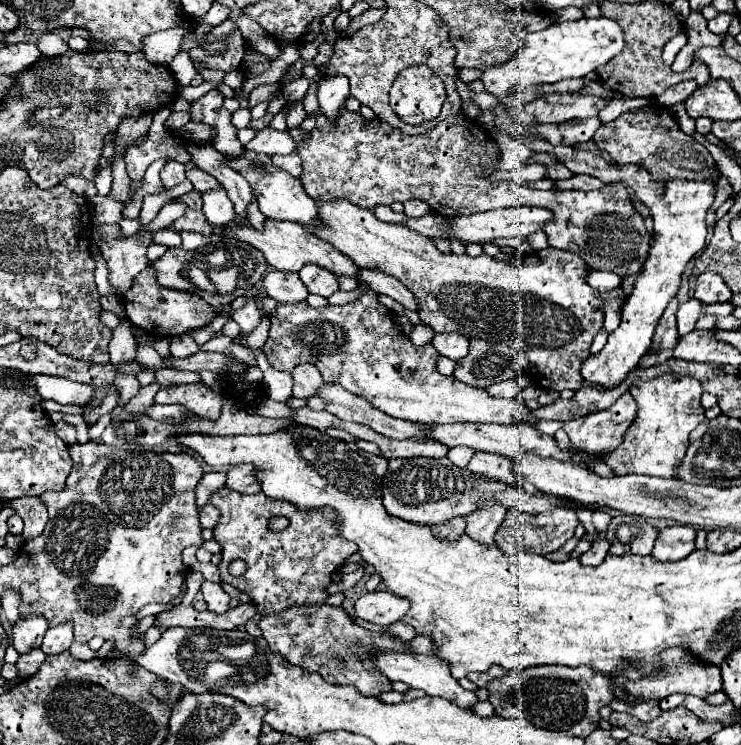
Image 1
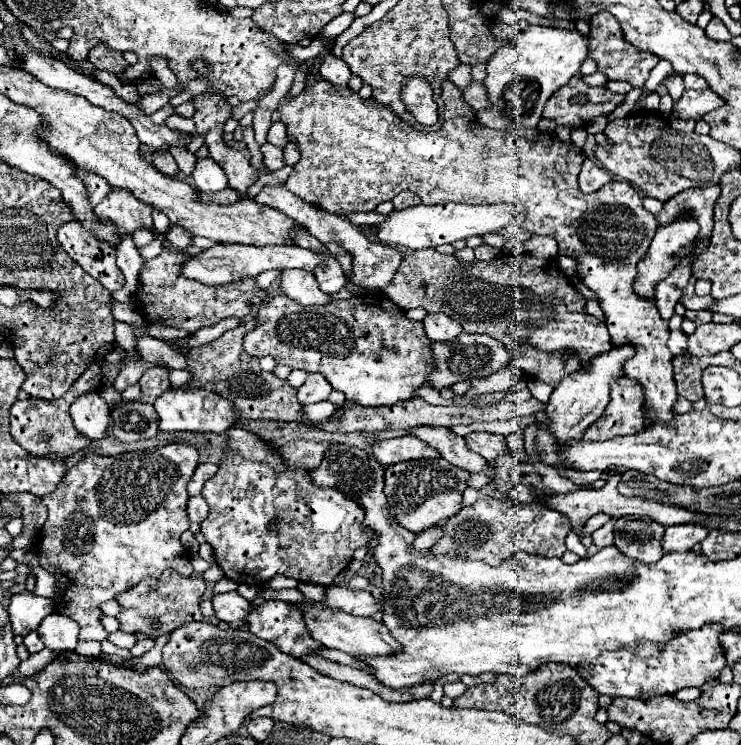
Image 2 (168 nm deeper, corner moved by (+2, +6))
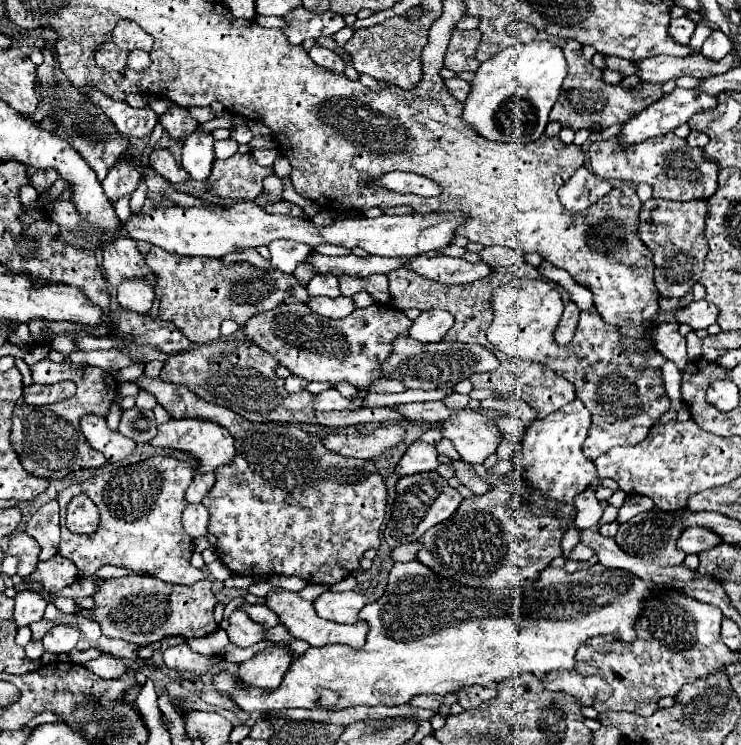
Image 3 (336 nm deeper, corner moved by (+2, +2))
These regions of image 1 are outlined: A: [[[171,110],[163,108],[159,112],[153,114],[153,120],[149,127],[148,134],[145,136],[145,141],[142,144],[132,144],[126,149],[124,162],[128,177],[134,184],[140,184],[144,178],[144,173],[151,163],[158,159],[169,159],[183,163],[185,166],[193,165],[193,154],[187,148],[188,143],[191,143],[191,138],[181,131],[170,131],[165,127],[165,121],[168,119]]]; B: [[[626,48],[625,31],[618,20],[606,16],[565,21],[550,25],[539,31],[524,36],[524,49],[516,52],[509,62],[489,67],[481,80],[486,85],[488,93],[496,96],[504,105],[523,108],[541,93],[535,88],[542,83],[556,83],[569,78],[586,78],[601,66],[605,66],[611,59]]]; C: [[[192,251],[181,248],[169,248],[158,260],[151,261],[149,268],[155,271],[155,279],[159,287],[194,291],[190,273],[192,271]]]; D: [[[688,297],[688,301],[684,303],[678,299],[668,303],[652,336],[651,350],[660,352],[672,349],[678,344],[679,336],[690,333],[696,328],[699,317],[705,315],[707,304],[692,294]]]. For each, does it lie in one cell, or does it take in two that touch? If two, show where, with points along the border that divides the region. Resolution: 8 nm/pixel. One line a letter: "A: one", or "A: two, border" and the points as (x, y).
A: one
B: one
C: one
D: two, border (680, 301), (675, 312), (676, 327), (679, 335)

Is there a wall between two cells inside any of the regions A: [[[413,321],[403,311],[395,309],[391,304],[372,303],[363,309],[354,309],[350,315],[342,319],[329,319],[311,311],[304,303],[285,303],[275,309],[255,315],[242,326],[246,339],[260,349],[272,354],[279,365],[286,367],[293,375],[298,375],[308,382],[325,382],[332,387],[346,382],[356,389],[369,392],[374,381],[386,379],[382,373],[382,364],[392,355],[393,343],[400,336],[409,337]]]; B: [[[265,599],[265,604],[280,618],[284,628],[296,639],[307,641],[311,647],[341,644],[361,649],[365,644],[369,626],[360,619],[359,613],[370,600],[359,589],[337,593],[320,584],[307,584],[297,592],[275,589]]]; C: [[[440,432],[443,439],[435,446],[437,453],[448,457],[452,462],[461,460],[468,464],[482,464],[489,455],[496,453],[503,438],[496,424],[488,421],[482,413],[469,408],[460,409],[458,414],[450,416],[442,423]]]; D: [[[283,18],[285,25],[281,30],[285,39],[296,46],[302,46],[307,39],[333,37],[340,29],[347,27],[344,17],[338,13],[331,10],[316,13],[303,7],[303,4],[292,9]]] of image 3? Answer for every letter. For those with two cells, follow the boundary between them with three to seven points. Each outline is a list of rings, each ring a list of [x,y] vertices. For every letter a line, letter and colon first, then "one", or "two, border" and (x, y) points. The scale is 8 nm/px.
A: one
B: two, border (328, 589), (321, 592), (312, 602), (320, 616), (349, 624), (361, 620)
C: two, border (443, 437), (445, 436), (453, 444), (460, 459)
D: one

